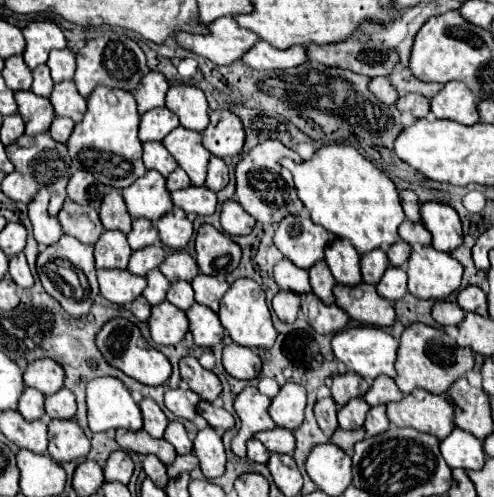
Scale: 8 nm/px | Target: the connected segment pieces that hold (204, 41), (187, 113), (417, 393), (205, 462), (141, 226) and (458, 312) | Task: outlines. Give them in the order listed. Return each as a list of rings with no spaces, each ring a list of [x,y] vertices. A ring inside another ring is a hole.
[[[232,17],[216,19],[216,23],[210,23],[208,29],[208,35],[180,33],[176,35],[176,43],[190,47],[196,55],[206,57],[216,65],[230,65],[260,41],[254,31],[240,27]]]
[[[174,85],[166,93],[166,107],[174,111],[180,119],[180,125],[192,131],[204,131],[208,125],[208,103],[204,93],[192,85]]]
[[[414,389],[400,401],[386,403],[386,415],[396,427],[414,427],[438,437],[440,441],[454,429],[452,405],[442,395],[424,389]]]
[[[212,427],[198,431],[198,435],[194,439],[194,451],[200,459],[200,469],[208,479],[220,477],[224,473],[224,469],[226,469],[224,445],[222,445],[220,435]]]
[[[134,219],[132,221],[132,231],[128,233],[128,243],[134,251],[158,243],[156,223],[148,221],[148,219]]]
[[[436,301],[432,307],[432,317],[440,325],[458,325],[464,319],[464,311],[458,307],[458,303],[448,301]]]

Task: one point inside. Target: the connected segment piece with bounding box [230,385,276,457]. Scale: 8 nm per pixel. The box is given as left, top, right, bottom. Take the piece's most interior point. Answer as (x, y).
(251, 406)

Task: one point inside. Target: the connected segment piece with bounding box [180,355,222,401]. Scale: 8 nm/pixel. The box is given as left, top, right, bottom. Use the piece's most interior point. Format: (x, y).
(205, 383)

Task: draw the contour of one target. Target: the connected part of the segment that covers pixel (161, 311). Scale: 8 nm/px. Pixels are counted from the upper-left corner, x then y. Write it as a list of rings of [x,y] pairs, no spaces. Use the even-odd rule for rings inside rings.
[[[164,301],[152,307],[148,327],[150,327],[152,341],[156,345],[174,345],[174,343],[180,343],[188,333],[188,319],[184,311]]]

